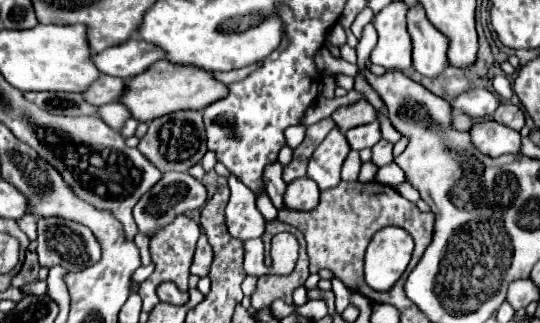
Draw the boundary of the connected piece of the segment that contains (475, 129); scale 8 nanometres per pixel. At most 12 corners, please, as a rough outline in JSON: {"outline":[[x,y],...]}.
{"outline":[[498,122],[472,126],[470,140],[492,158],[520,154],[520,132]]}

